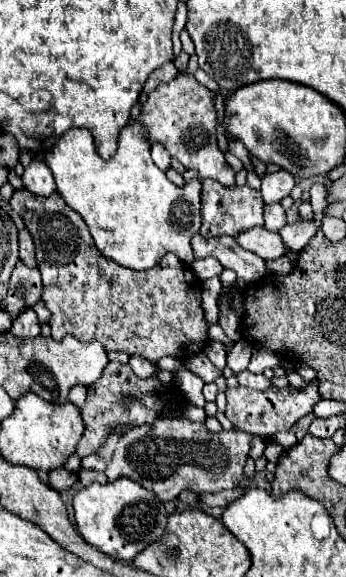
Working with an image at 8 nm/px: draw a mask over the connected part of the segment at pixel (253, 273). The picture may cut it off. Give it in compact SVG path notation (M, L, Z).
M197 234L191 240L191 248L195 258L217 258L225 268L231 268L245 284L253 284L267 274L265 260L257 258L253 252L243 250L231 236L217 236L205 240L201 234Z

